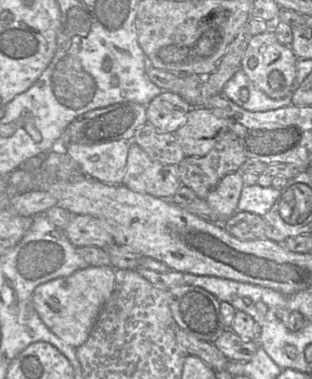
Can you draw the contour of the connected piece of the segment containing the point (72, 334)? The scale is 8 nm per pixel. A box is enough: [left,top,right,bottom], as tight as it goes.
[32,266,115,348]

